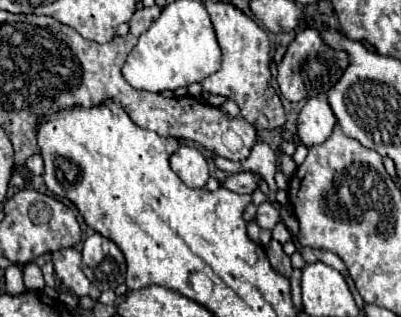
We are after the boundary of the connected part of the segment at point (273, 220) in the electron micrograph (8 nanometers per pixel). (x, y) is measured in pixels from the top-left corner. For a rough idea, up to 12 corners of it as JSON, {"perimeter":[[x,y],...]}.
{"perimeter":[[264,201],[258,205],[256,223],[272,231],[280,211]]}

